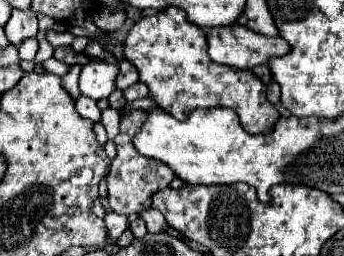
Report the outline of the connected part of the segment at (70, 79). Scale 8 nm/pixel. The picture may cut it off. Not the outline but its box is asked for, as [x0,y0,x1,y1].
[62,64,80,98]

